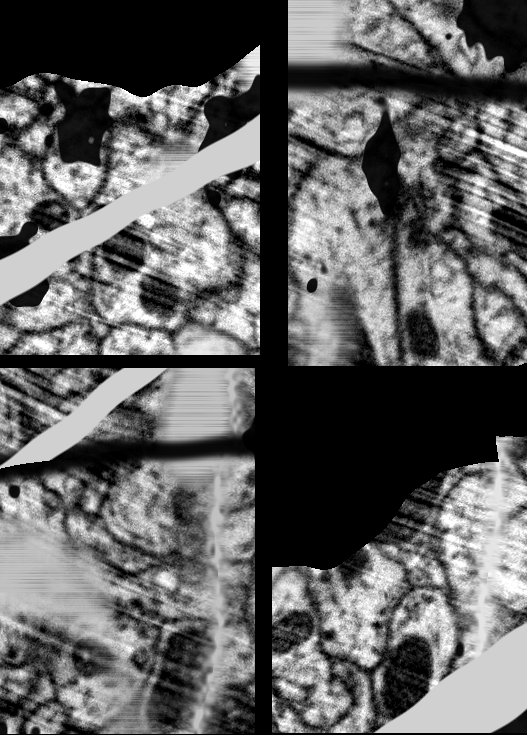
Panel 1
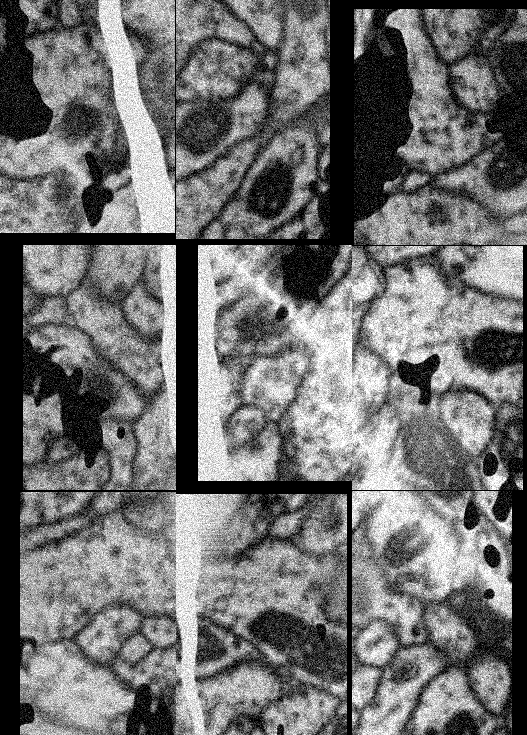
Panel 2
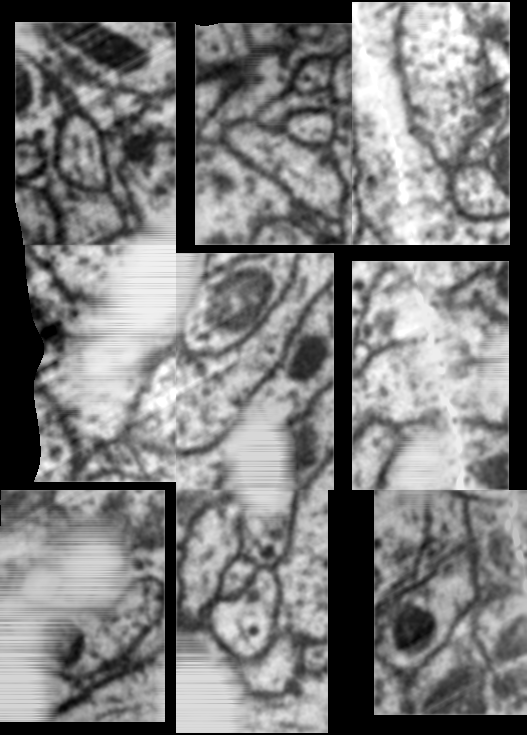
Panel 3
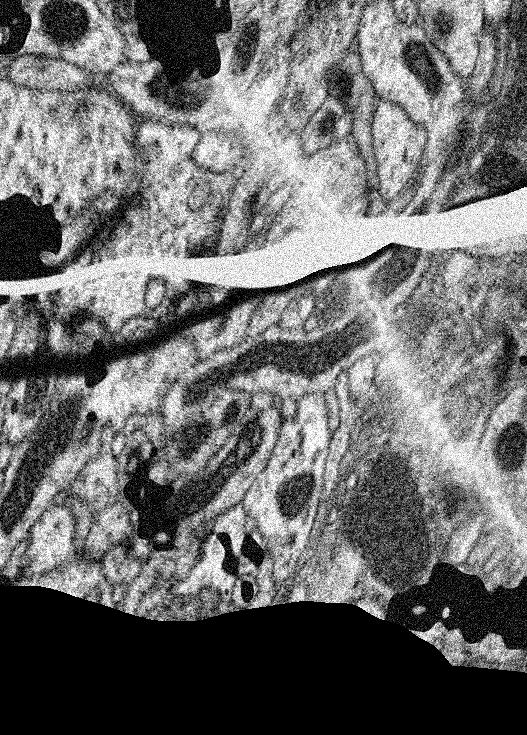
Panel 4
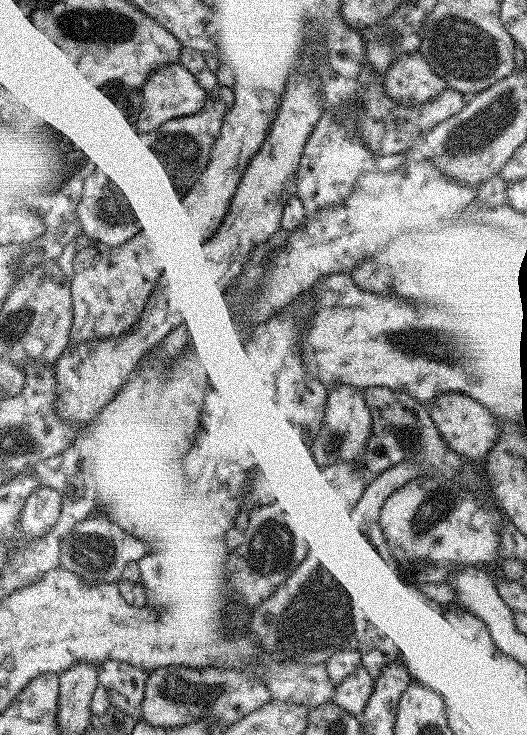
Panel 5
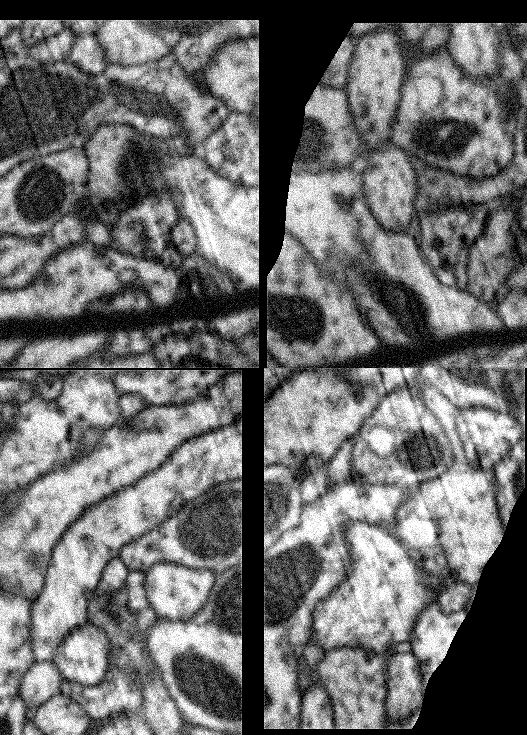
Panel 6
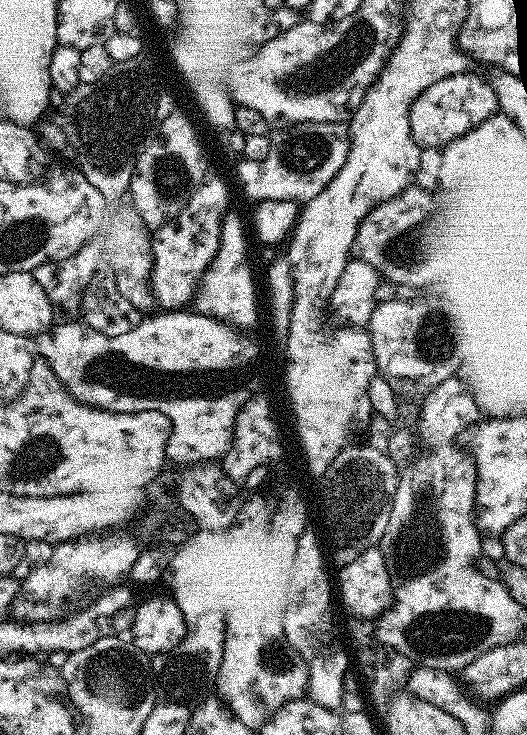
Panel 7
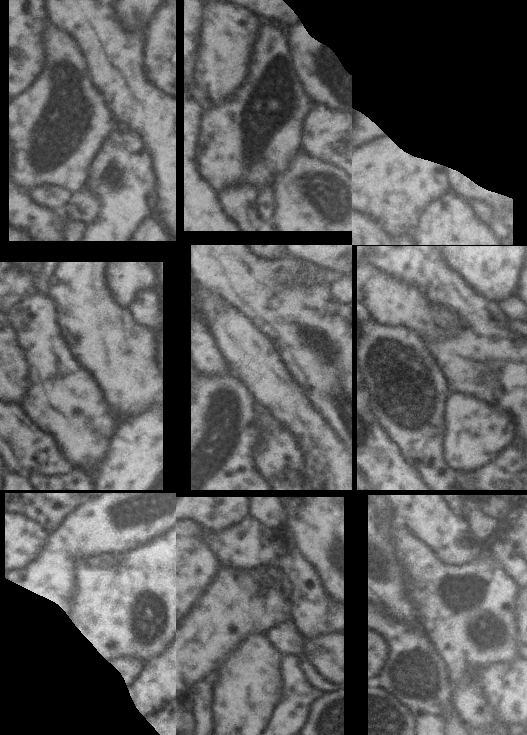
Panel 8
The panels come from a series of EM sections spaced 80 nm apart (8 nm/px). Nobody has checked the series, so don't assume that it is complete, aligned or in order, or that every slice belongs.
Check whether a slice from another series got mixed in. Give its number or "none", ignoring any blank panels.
4

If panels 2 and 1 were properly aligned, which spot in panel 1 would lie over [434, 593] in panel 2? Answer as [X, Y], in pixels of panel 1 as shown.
[67, 713]

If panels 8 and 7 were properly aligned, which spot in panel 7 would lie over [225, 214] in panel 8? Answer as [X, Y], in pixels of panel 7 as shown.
[340, 267]

